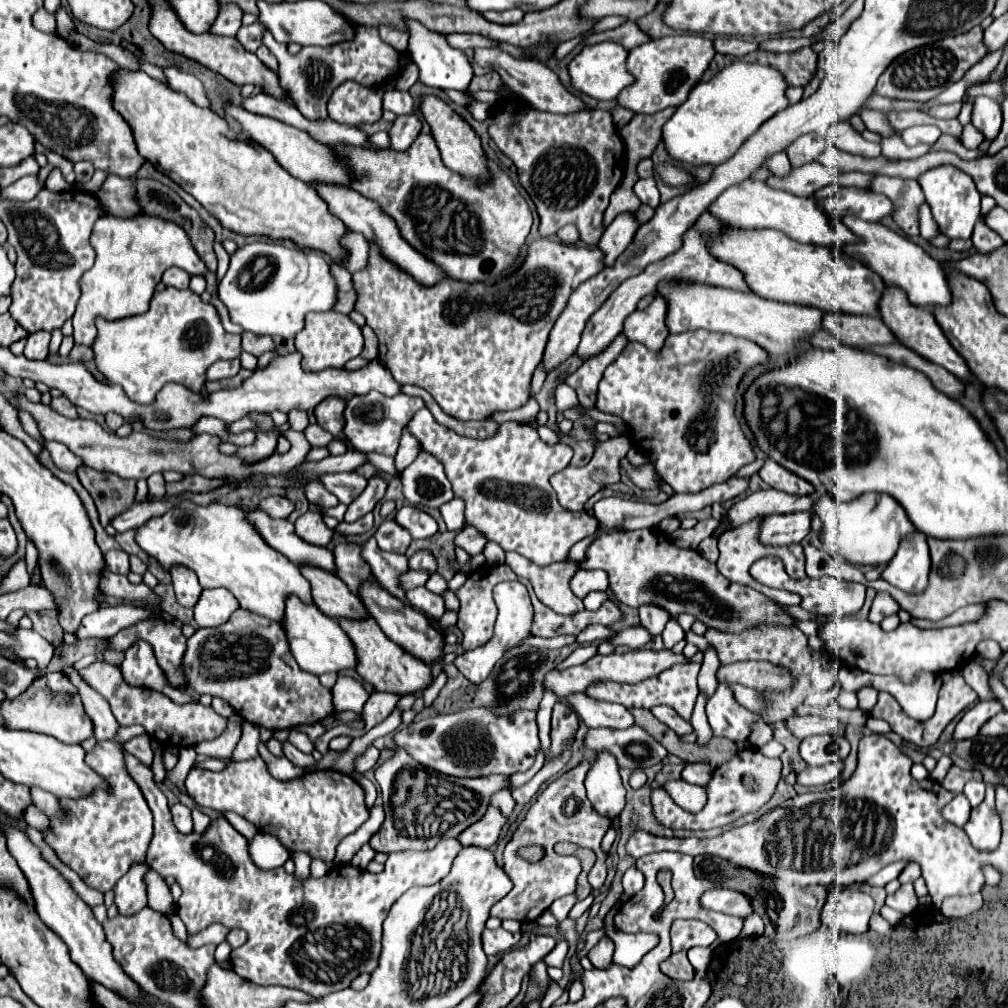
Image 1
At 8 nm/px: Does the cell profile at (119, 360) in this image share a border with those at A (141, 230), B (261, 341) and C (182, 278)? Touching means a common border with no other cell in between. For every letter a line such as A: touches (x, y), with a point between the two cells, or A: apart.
A: touches (119, 319)
B: touches (241, 343)
C: touches (177, 288)

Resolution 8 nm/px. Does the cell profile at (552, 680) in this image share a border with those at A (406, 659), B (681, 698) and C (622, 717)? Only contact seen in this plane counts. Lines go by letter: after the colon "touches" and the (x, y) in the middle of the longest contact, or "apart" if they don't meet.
A: apart
B: touches (634, 682)
C: touches (575, 692)

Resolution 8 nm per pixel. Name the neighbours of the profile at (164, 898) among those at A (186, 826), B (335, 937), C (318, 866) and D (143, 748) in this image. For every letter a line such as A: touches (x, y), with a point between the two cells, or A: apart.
A: apart
B: touches (156, 872)
C: apart
D: apart

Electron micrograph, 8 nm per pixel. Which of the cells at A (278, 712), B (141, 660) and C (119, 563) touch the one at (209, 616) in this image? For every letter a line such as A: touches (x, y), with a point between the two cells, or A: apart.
A: touches (220, 624)
B: apart
C: apart

